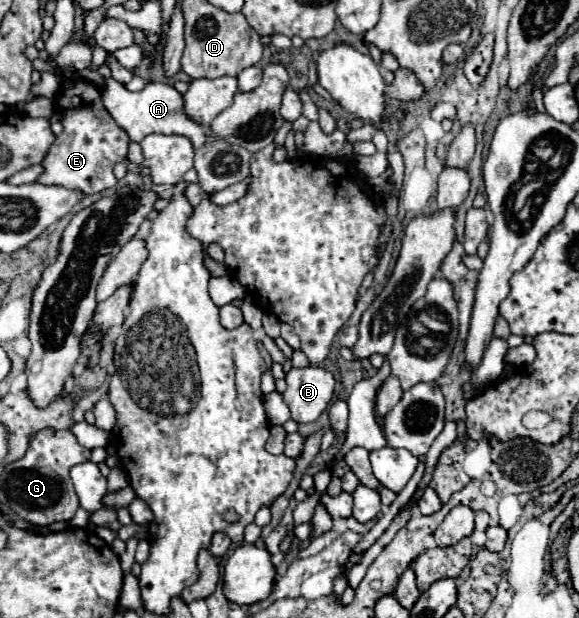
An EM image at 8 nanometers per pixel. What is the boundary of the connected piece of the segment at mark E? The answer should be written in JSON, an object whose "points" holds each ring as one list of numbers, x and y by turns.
{"points":[[65,80,61,92,57,94,57,106,65,108,63,110,63,134,59,134,53,142,53,148,49,148,45,160,41,162,45,168,45,174,37,178,39,184,61,184,65,188,75,188,81,190,85,194,93,194,93,192,103,192,111,186,117,184,117,178,113,174,113,166,127,156,127,146,129,146,129,138,125,136,125,132,121,132,121,128,117,128,115,120,109,116,109,112,105,112,103,100,101,100,103,92,99,86,95,86,93,82,85,82,85,80]]}

